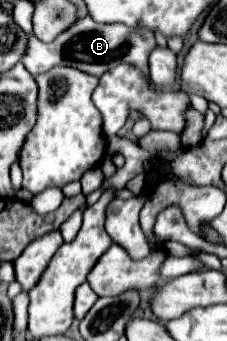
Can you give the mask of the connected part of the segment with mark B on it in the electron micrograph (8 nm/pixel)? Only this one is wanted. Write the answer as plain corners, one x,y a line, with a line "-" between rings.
84,16
82,20
78,20
78,24
74,24
74,28
62,32
62,36
58,36
54,42
44,44
34,36
30,36
30,52
26,52
22,62
32,76
42,74
56,64
74,66
92,76
102,76
106,70
118,64
130,64
138,68
142,76
150,76
148,56
154,48
156,48
156,40
152,32
138,32
138,28
126,28
124,24
98,24
90,16

